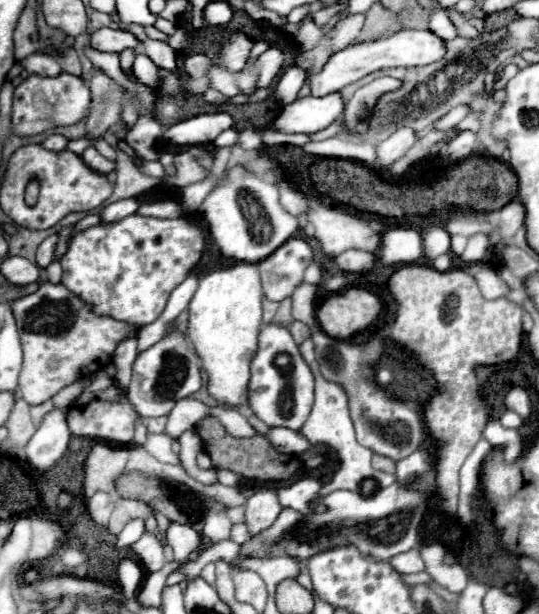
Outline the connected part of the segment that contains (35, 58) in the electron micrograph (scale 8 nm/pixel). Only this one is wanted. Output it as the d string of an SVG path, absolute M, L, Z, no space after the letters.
M33 53L25 59L19 61L19 65L23 69L27 69L29 73L37 73L37 75L49 75L49 77L55 77L61 73L61 67L57 65L57 61L49 55L43 55L43 53Z

